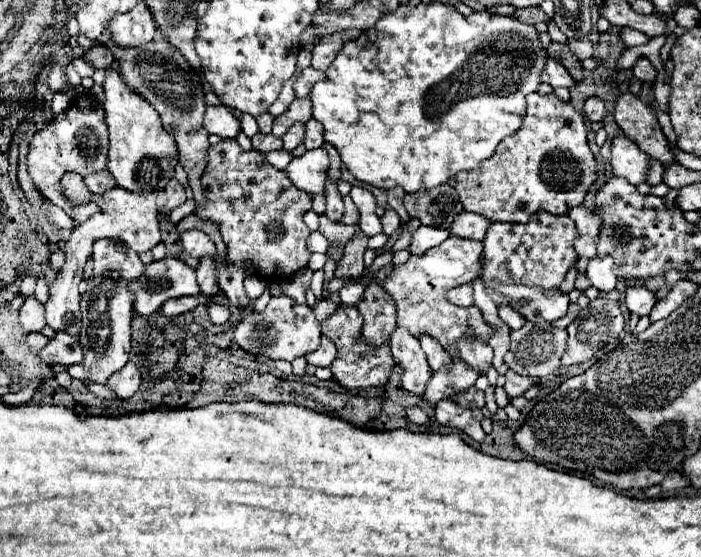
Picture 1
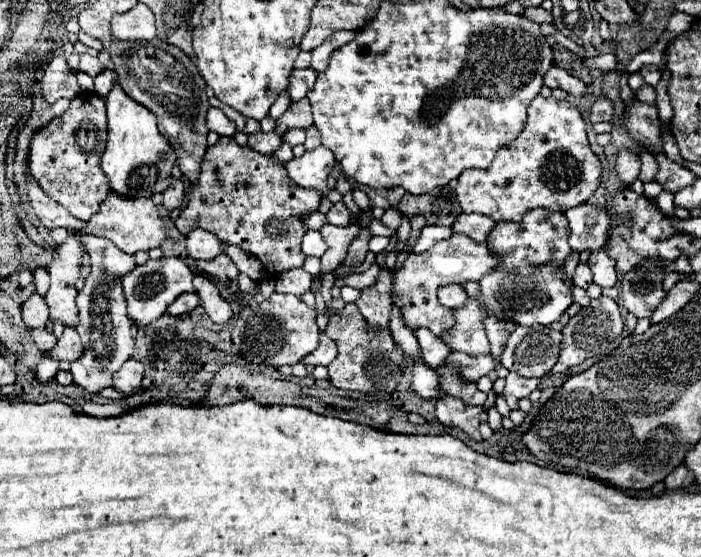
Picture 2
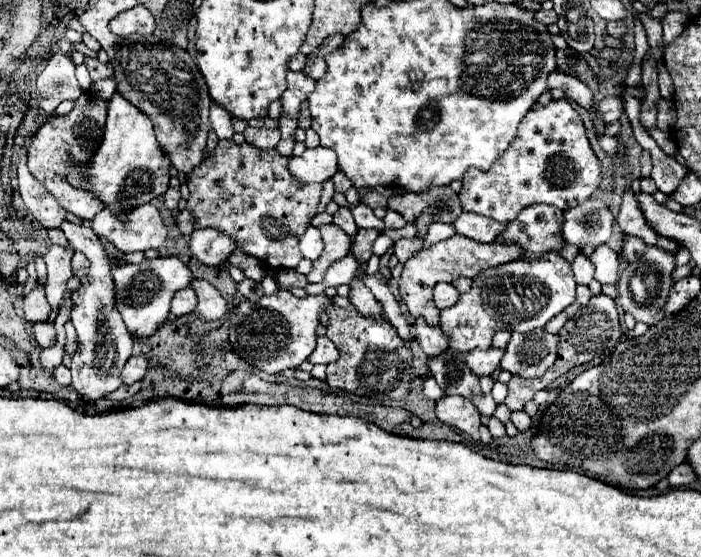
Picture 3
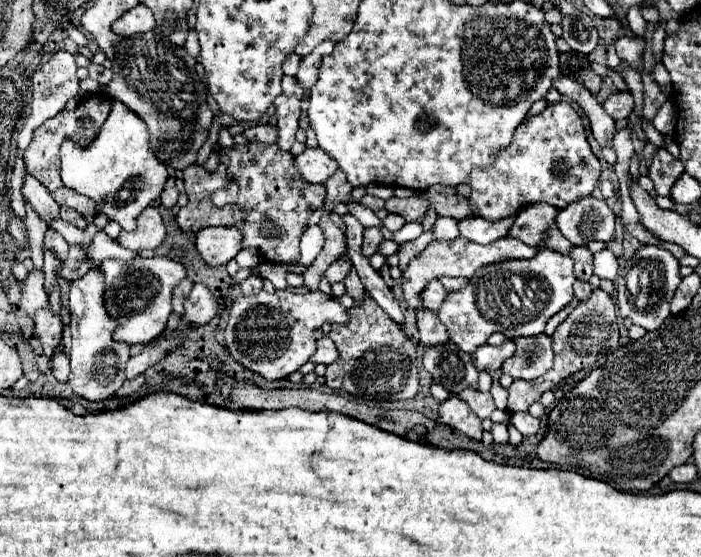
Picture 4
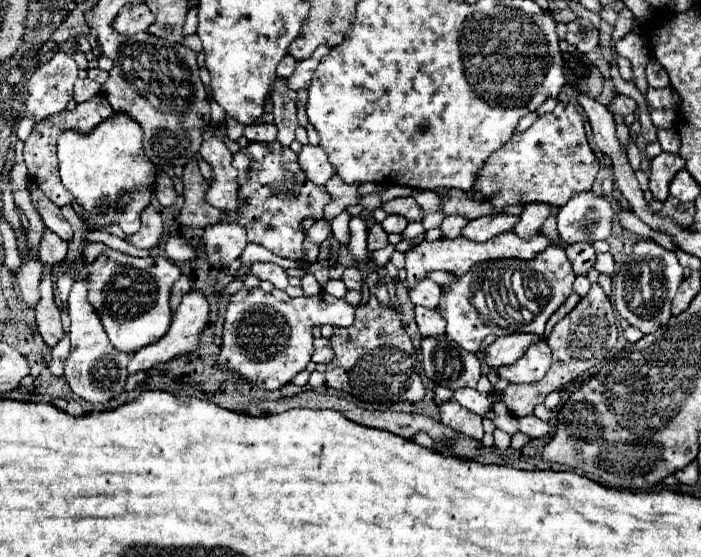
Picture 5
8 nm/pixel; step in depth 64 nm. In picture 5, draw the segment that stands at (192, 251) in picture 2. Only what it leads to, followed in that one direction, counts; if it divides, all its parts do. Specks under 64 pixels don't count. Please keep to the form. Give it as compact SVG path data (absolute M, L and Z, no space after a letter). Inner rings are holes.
M214 224L204 228L202 244L212 264L228 266L240 258L248 240L246 230L240 224Z

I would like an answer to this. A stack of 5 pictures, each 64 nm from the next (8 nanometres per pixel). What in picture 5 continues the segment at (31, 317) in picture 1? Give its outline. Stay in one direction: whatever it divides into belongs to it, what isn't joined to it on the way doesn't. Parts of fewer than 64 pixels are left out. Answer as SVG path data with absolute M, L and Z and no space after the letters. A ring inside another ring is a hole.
M26 244L26 262L22 262L22 266L16 272L16 282L20 286L20 294L24 304L28 306L36 306L38 298L40 298L40 276L42 276L42 262L36 260L36 256L32 254L30 244Z

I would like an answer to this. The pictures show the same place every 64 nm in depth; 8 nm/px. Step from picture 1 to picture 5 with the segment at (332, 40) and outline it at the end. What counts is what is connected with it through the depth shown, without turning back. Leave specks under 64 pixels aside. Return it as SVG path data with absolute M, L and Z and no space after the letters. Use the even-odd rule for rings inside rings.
M320 48L320 50L314 52L308 60L298 62L294 74L286 78L286 86L288 86L290 90L308 90L310 78L312 78L314 70L316 70L318 64L320 64L320 52L322 52L322 50L326 50L326 48Z

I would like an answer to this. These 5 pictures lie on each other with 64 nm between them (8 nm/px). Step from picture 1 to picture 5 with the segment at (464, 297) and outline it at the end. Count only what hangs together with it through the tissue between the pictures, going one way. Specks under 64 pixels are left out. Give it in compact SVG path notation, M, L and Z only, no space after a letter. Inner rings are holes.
M422 278L416 282L416 286L412 286L408 290L408 296L414 304L426 306L426 308L436 308L438 306L438 298L440 298L440 286L428 278Z

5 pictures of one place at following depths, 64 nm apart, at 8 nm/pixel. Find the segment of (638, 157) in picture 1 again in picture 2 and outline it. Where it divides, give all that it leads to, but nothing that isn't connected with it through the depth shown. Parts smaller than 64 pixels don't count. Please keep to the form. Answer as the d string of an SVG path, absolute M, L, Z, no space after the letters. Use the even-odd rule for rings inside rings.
M620 150L618 160L616 160L616 170L622 182L632 184L640 174L640 158L628 150Z

